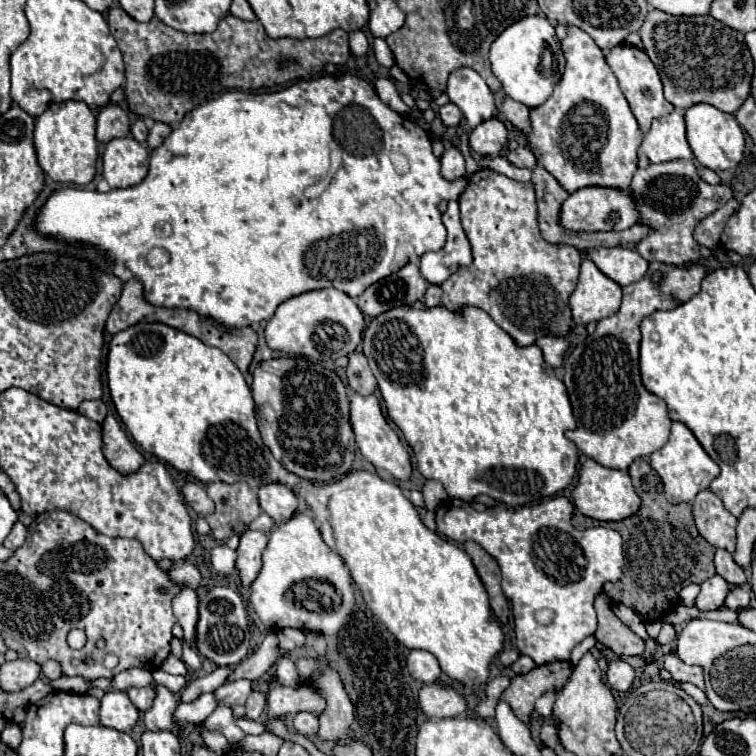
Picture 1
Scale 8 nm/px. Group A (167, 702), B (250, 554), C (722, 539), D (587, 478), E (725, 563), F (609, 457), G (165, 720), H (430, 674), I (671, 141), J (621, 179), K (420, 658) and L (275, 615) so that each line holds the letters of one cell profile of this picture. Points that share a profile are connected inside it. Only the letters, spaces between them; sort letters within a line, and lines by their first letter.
A G
B
C
D
E
F
H K
I
J
L

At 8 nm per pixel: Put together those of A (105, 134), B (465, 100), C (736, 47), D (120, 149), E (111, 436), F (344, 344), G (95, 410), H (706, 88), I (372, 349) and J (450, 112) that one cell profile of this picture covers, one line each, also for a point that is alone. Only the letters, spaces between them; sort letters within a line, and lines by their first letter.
A
B
C H
D
E
F
G
I
J

